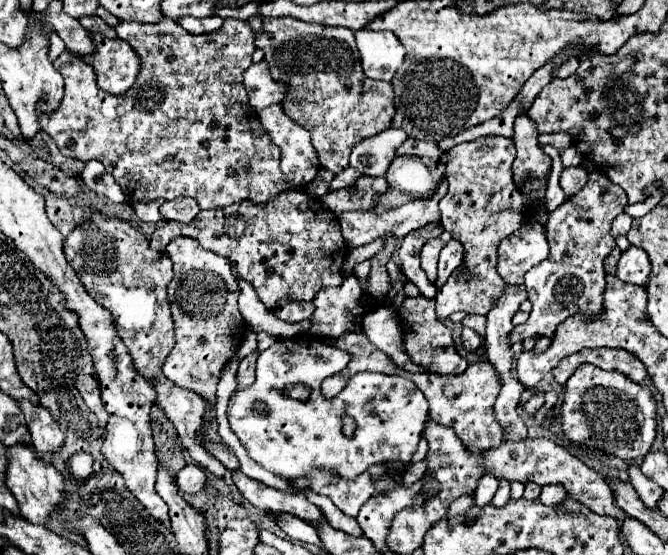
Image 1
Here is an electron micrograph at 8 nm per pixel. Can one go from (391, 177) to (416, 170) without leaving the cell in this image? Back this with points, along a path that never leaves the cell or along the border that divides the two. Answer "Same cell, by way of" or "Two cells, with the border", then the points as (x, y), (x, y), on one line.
Same cell, by way of (404, 174)

